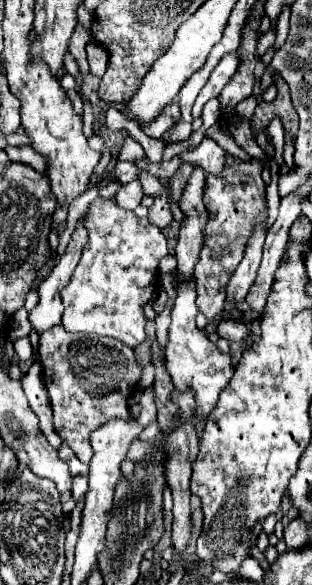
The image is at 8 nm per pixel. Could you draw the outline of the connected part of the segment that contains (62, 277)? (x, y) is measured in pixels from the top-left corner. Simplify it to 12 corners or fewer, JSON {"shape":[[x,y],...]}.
{"shape":[[78,224],[60,262],[38,286],[28,320],[38,334],[62,320],[60,292],[86,240]]}

